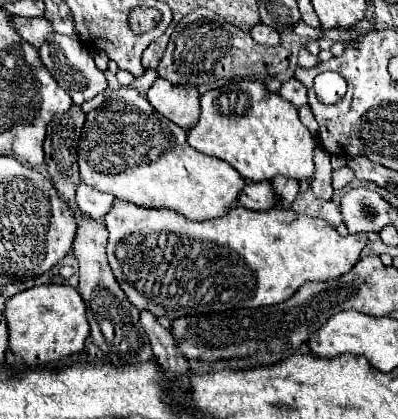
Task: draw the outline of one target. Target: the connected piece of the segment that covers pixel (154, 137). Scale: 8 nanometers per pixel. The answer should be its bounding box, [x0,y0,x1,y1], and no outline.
[79,88,247,220]

